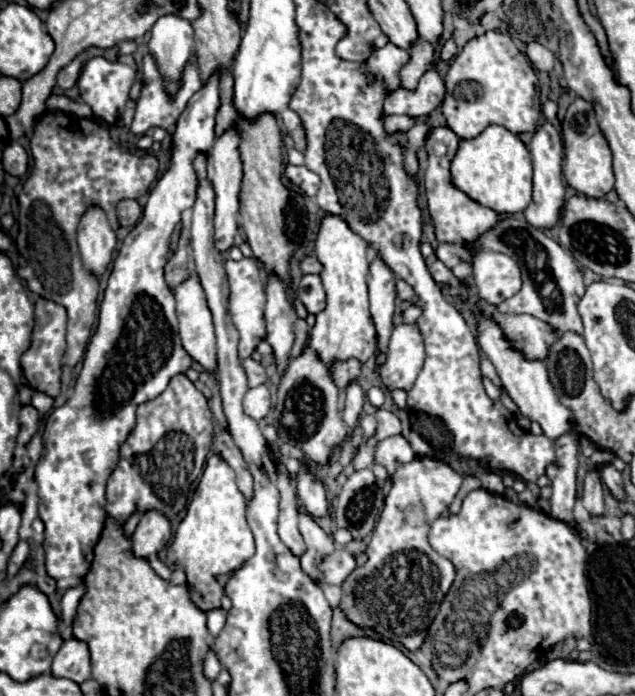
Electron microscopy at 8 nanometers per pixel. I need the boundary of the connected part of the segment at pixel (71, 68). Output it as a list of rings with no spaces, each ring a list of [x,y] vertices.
[[[74,58],[66,68],[62,68],[62,70],[58,72],[58,88],[60,88],[60,90],[70,90],[70,88],[76,84],[76,80],[78,80],[80,68],[82,68],[80,58]]]

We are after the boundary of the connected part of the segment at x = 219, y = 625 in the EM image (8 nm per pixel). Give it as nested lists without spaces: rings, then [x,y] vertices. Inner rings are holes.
[[[218,608],[218,610],[210,610],[206,614],[208,614],[208,630],[210,630],[210,634],[218,636],[220,630],[224,628],[224,624],[226,624],[226,610]]]

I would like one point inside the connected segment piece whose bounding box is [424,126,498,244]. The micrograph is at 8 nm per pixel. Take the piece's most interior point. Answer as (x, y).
(458, 218)

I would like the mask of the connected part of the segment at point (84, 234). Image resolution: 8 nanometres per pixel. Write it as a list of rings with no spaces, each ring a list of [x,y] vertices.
[[[100,208],[88,210],[78,226],[78,246],[84,262],[84,270],[94,276],[102,276],[112,262],[116,248],[116,234],[108,226],[106,214]]]

